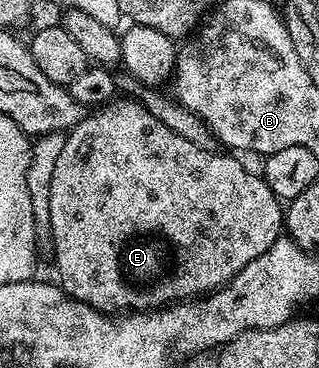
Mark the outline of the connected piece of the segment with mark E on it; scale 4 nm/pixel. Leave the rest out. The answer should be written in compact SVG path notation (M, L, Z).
M119 99L111 100L109 103L103 104L101 107L95 108L93 111L87 112L82 120L65 134L66 142L58 149L58 154L54 157L54 170L50 173L50 190L46 193L46 213L50 216L50 241L54 244L54 265L58 268L57 280L60 286L68 296L74 300L80 300L99 310L104 314L117 314L119 311L147 311L159 310L165 306L171 306L177 302L187 302L191 299L205 298L213 293L214 290L221 289L229 284L242 268L248 266L248 263L255 260L258 256L268 251L270 247L280 238L280 234L284 229L284 205L278 200L273 191L268 187L268 183L262 180L257 172L249 173L240 162L237 161L237 156L231 155L229 152L211 151L208 149L198 149L194 143L190 143L187 139L182 139L180 135L174 134L160 120L154 119L149 111L141 105L137 99L131 101L118 101Z

